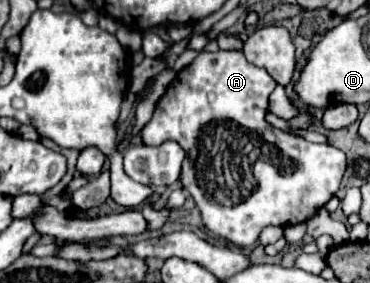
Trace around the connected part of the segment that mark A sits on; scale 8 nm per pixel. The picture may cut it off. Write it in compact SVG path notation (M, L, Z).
M204 51L168 85L152 119L142 129L146 145L176 141L186 151L194 163L194 189L186 191L200 207L206 229L242 247L252 247L266 225L288 227L310 219L336 195L346 171L346 155L340 149L310 143L298 135L276 129L266 121L268 97L274 87L276 81L268 71L248 63L240 51Z

